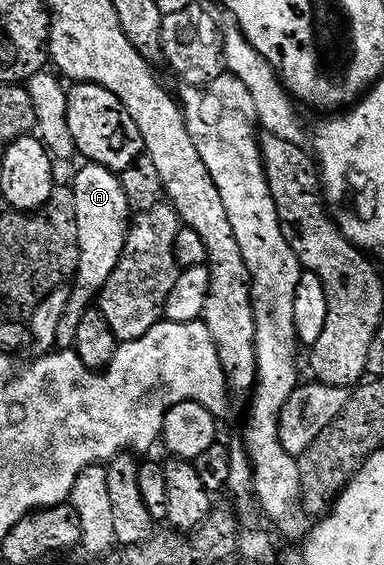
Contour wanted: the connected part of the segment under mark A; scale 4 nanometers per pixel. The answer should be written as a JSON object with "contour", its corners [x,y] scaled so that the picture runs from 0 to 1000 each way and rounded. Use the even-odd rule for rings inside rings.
{"contour":[[[250,288],[219,290],[185,327],[201,354],[206,455],[203,476],[182,503],[180,535],[148,581],[143,612],[151,619],[193,616],[214,563],[240,545],[315,458],[346,381],[333,363],[333,349],[326,347],[318,315],[273,294]]]}

